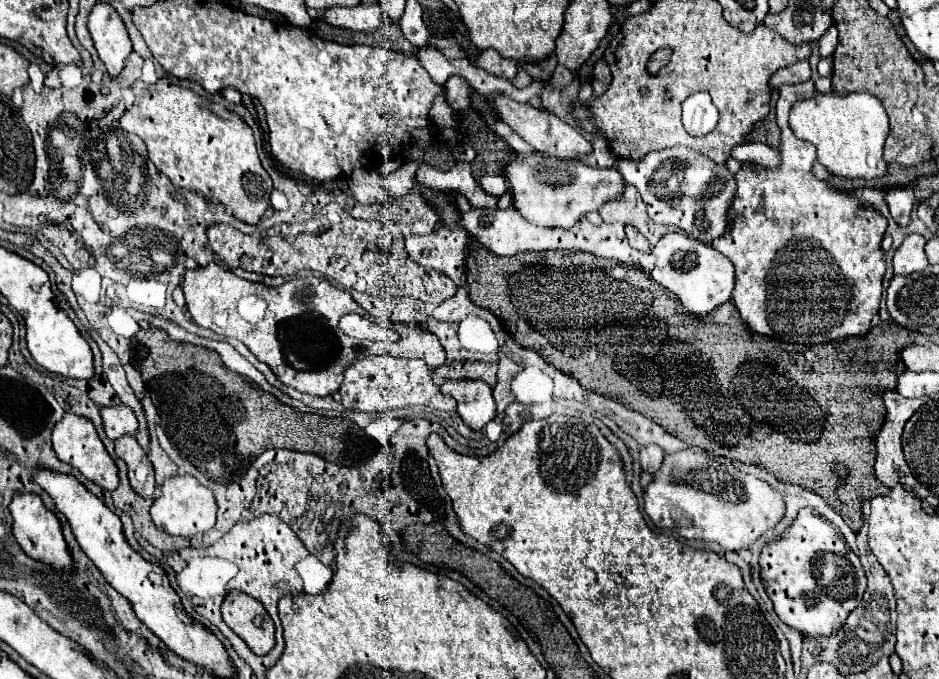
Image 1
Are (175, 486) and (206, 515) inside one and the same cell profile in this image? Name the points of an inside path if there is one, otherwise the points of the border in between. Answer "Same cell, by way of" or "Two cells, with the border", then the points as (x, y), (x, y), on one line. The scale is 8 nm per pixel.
Same cell, by way of (194, 496)

